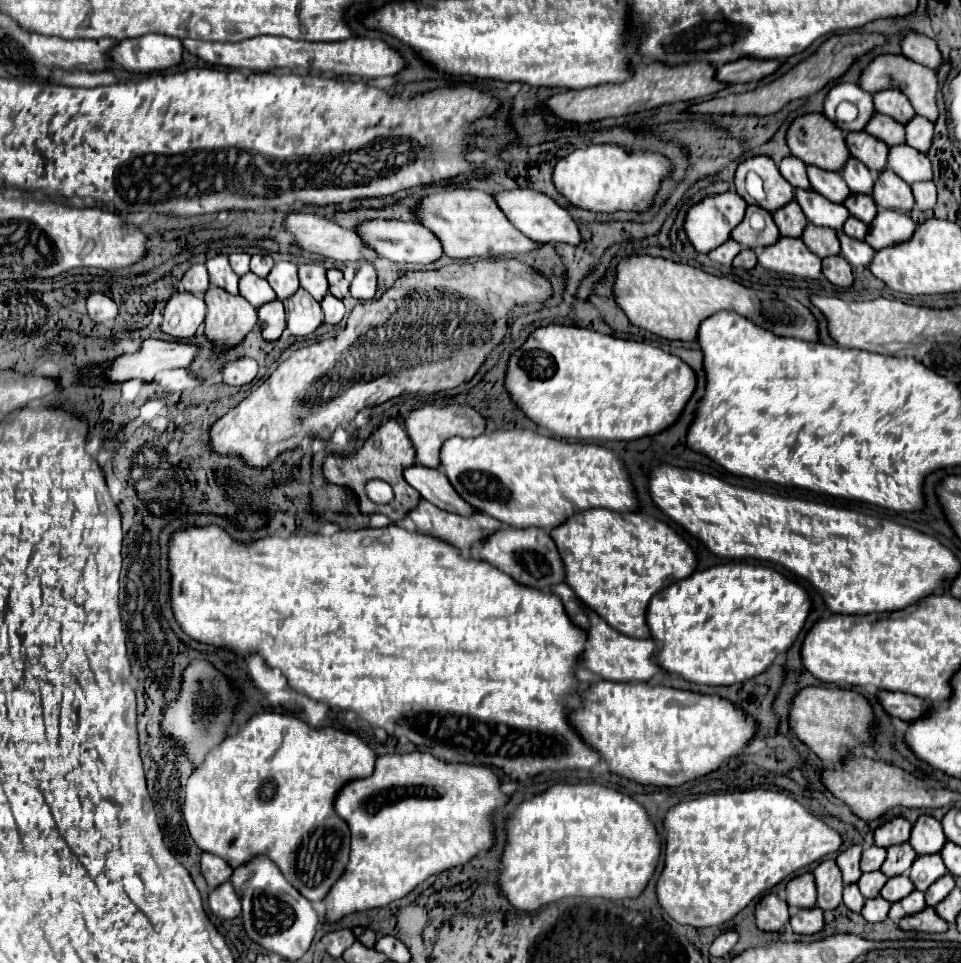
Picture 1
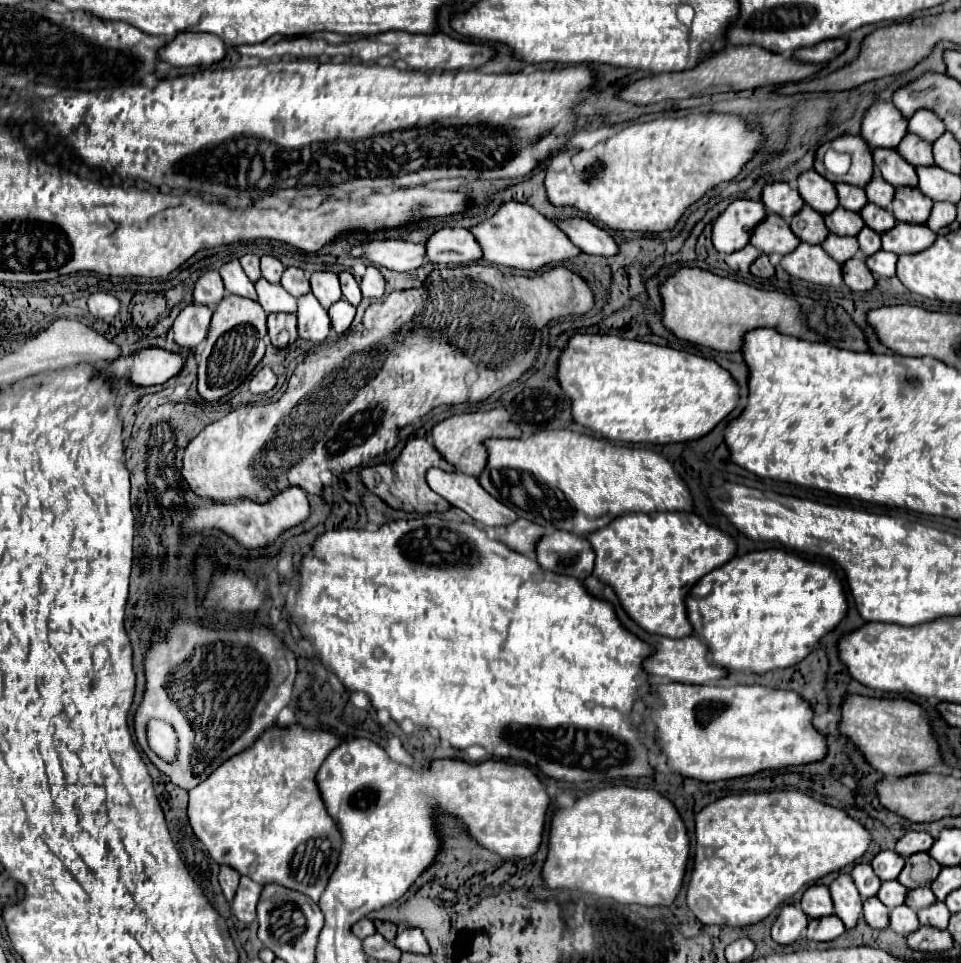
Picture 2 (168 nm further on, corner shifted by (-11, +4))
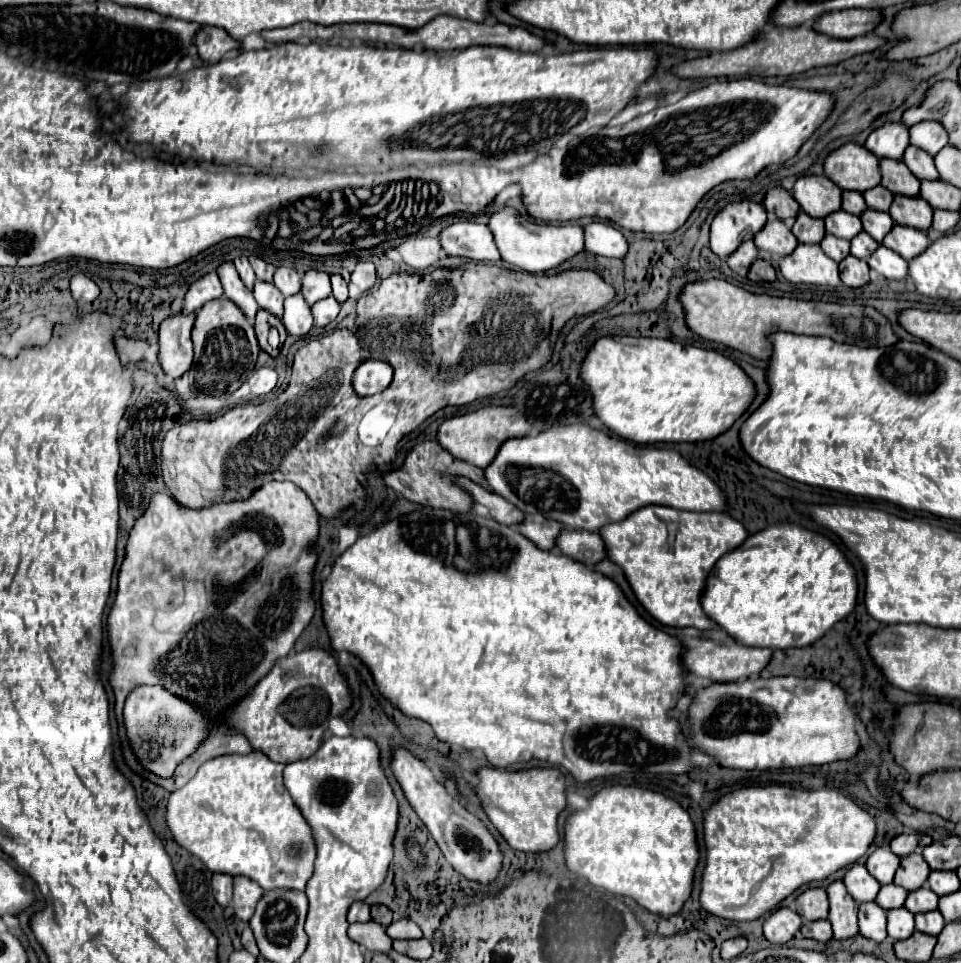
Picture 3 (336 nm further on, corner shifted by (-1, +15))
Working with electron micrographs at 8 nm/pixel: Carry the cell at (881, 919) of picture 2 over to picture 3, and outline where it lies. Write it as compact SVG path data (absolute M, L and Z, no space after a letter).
M877 903L859 905L859 933L867 939L881 943L887 937L885 911Z

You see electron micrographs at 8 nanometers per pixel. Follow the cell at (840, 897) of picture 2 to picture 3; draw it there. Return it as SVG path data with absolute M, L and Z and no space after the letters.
M833 881L827 887L829 895L829 921L833 925L835 939L847 939L859 933L857 927L857 903L849 897L843 881Z

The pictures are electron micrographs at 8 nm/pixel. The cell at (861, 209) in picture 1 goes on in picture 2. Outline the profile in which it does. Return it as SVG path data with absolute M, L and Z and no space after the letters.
M871 202L867 204L867 208L863 208L861 218L877 234L883 234L883 232L887 232L887 230L891 230L895 226L895 218L891 216L891 212L883 210L883 208L875 208L875 204L871 204Z

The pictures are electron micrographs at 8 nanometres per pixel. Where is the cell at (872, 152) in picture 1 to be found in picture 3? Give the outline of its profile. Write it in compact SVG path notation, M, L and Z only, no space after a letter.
M879 161L881 167L881 185L885 185L893 193L901 195L917 195L919 193L919 181L905 169L903 161Z

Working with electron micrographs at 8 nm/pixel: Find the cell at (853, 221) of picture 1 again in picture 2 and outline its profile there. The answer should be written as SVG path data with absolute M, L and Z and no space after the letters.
M867 226L863 228L863 232L859 232L857 240L859 240L859 248L863 252L863 258L869 258L881 250L881 236L877 232L871 232L871 228L867 228Z

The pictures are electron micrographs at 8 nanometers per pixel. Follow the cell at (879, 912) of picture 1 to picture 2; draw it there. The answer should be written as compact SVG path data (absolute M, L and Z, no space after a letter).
M905 904L891 910L891 930L893 932L897 932L901 936L909 936L917 928L919 928L919 918L917 918L915 910L907 908Z

